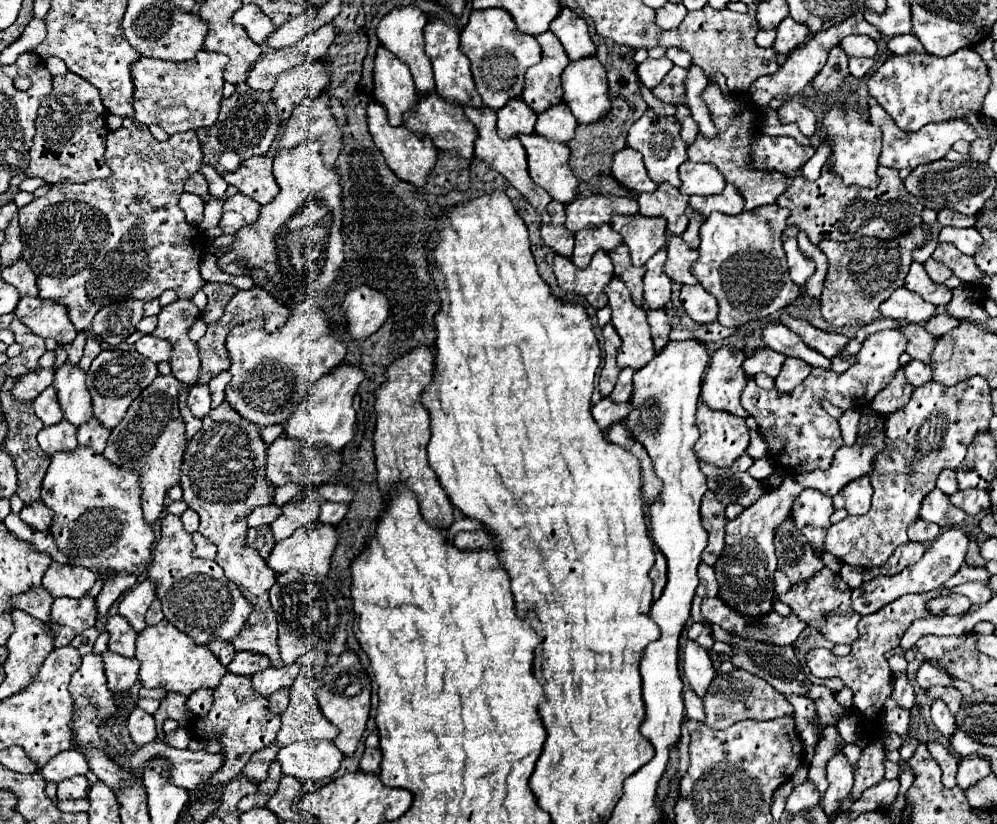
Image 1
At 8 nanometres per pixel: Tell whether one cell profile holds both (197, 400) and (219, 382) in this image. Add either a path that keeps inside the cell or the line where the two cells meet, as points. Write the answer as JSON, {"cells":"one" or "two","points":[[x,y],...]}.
{"cells":"two","points":[[208,384],[208,391],[210,391],[211,397],[210,407],[212,409]]}

